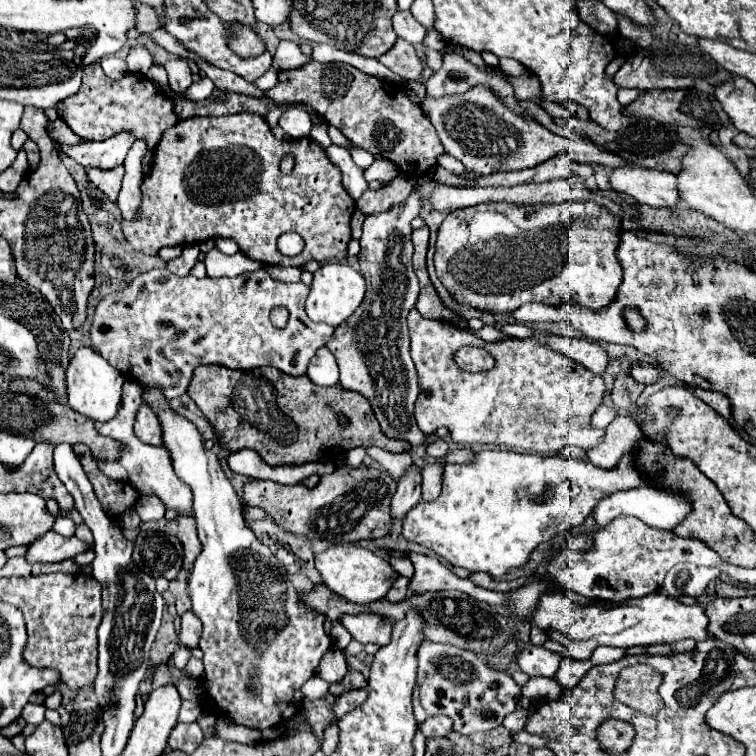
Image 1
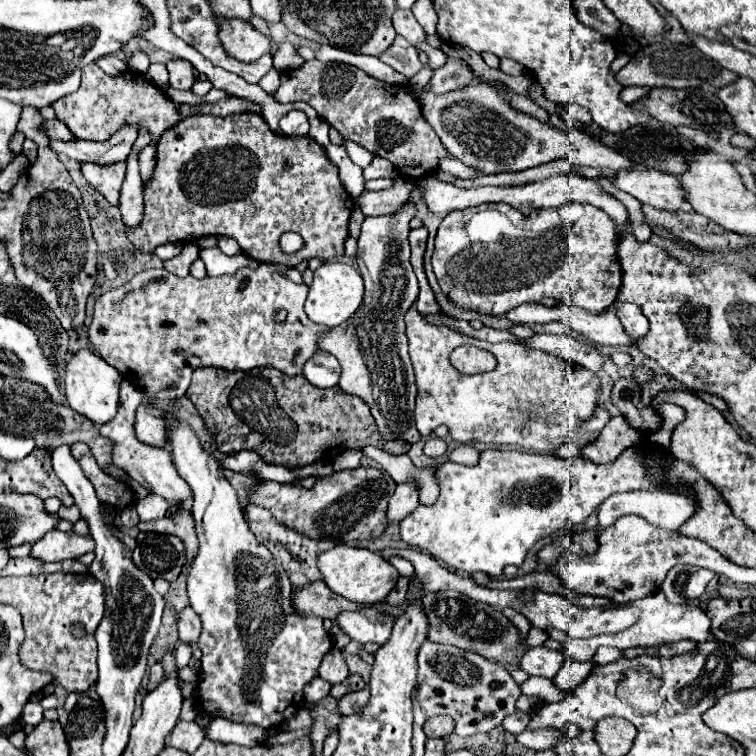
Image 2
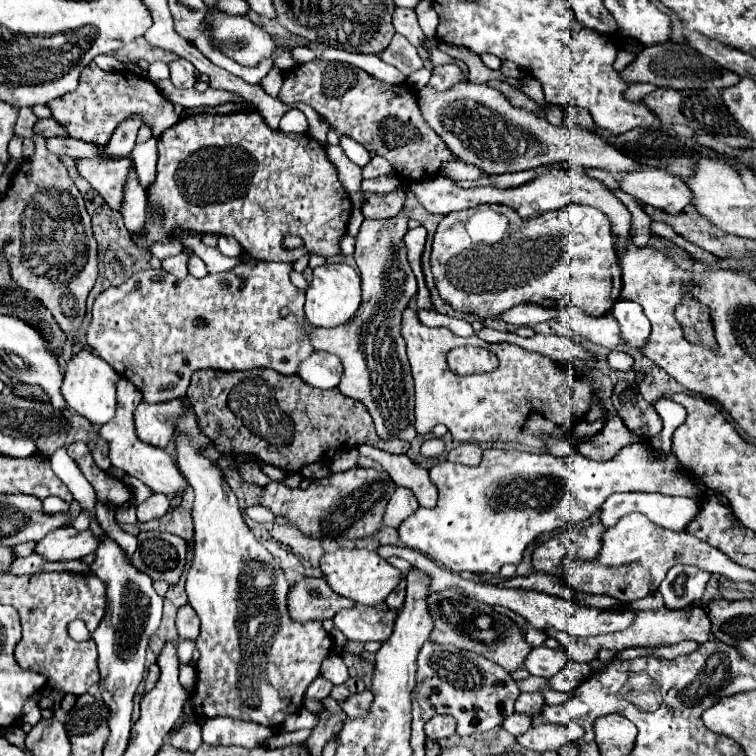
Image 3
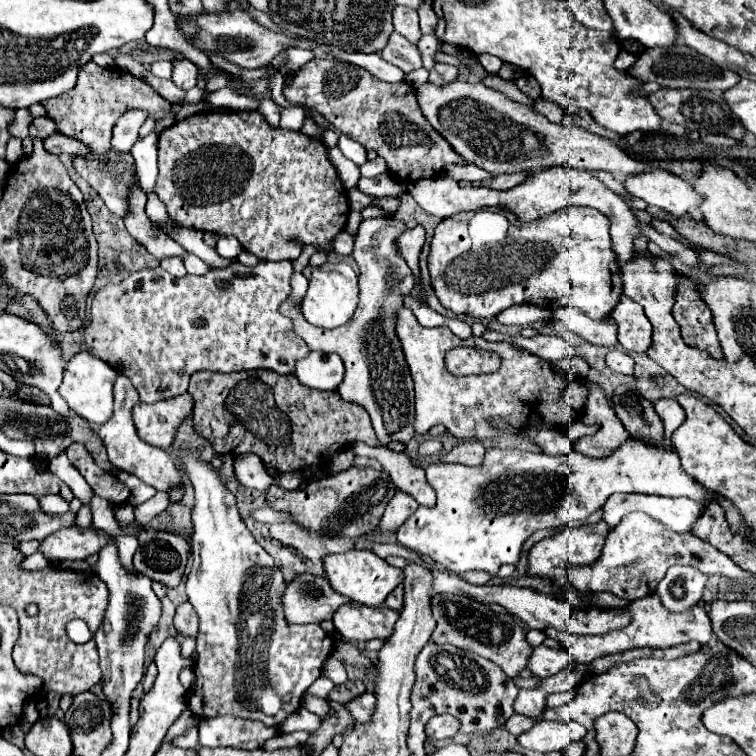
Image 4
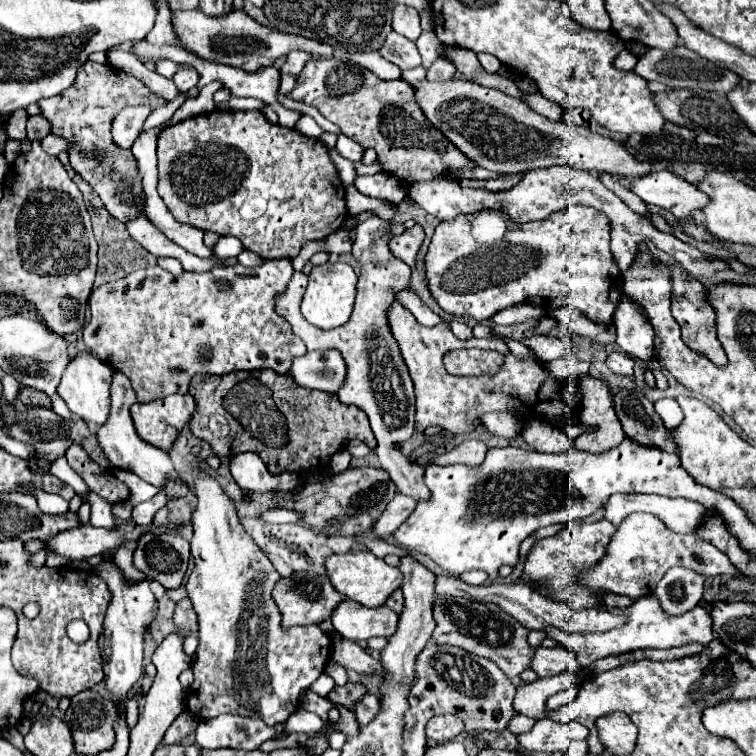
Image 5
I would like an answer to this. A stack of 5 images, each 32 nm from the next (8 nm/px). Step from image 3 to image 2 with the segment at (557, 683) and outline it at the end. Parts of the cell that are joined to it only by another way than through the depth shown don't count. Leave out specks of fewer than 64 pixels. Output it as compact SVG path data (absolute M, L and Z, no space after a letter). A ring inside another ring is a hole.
M566 658L564 666L558 670L554 677L554 684L564 690L564 692L570 692L572 688L576 688L580 684L580 680L584 680L590 670L594 668L592 662L578 662L578 660L572 660L572 658Z

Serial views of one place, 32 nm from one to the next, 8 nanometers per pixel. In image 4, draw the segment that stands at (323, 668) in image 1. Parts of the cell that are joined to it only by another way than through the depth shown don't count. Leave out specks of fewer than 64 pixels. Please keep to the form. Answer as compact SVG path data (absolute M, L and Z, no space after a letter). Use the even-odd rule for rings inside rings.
M332 656L324 662L324 672L322 674L328 676L335 685L341 685L346 682L346 668L344 668L344 664L340 664L340 660L336 660Z

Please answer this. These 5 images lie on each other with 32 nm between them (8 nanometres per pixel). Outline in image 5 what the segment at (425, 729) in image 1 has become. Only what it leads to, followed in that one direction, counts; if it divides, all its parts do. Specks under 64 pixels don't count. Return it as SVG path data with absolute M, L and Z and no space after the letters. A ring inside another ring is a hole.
M452 714L436 716L426 724L426 736L436 742L454 740L458 734L462 734L462 730L464 730L464 724L460 722L460 718L452 716Z

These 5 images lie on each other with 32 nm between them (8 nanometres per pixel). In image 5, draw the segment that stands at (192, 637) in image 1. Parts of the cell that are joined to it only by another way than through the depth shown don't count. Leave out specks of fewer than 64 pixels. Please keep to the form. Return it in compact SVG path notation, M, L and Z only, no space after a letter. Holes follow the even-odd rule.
M188 598L176 604L176 612L174 612L174 624L176 624L176 628L178 628L178 630L182 630L182 632L196 632L196 630L198 630L196 612L194 612L192 602L190 602Z

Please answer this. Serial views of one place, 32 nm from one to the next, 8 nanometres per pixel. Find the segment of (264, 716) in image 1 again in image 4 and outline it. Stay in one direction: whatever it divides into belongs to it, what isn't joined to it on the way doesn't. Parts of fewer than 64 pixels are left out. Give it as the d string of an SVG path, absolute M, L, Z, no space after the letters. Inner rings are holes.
M182 452L182 464L186 468L186 474L194 486L194 492L196 492L196 502L194 502L194 508L192 508L192 522L194 522L194 534L192 534L192 540L190 540L190 546L192 546L192 558L194 558L194 564L192 564L192 570L188 574L188 580L186 580L186 594L188 594L188 600L190 604L194 606L198 618L200 618L200 632L198 632L198 638L196 638L196 650L198 650L198 660L194 662L194 674L196 674L196 682L192 684L192 688L188 690L188 706L190 706L190 712L196 714L198 718L214 718L214 716L220 716L220 712L286 712L292 714L296 712L300 706L302 706L302 696L304 692L308 690L308 686L322 674L322 664L324 660L328 658L328 654L332 652L334 648L334 640L330 634L326 634L320 624L288 624L284 620L284 606L280 606L280 598L284 596L284 586L286 586L286 580L280 572L280 568L276 566L274 558L254 540L252 532L246 528L246 524L242 522L240 514L238 514L238 508L236 508L236 498L234 494L224 486L224 482L220 480L220 474L218 470L210 464L210 462L204 462L202 458L198 458L194 452Z

